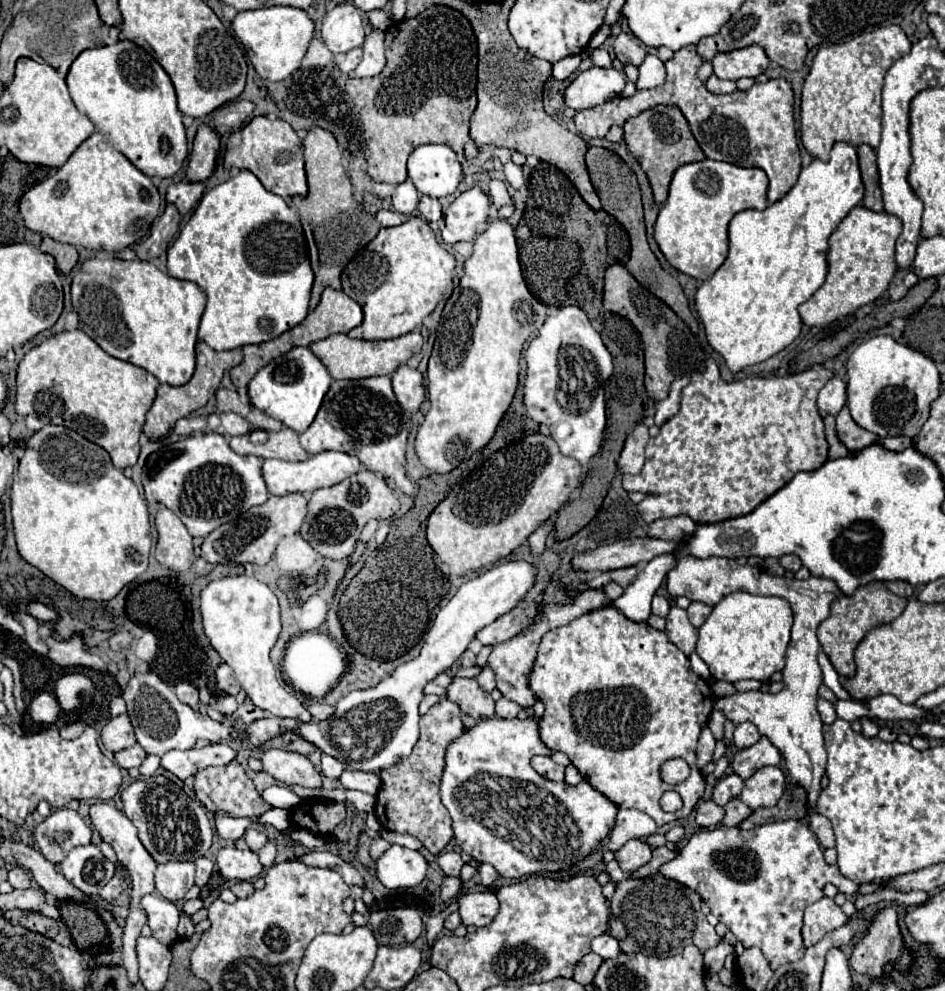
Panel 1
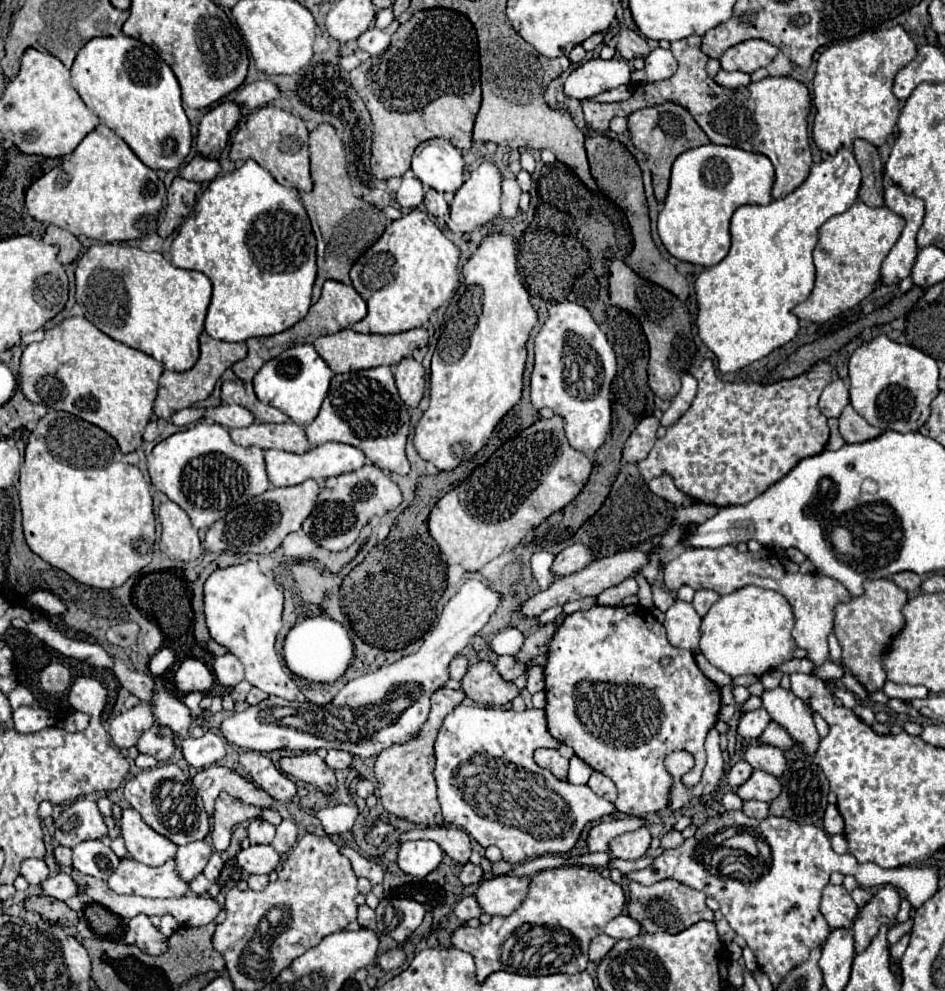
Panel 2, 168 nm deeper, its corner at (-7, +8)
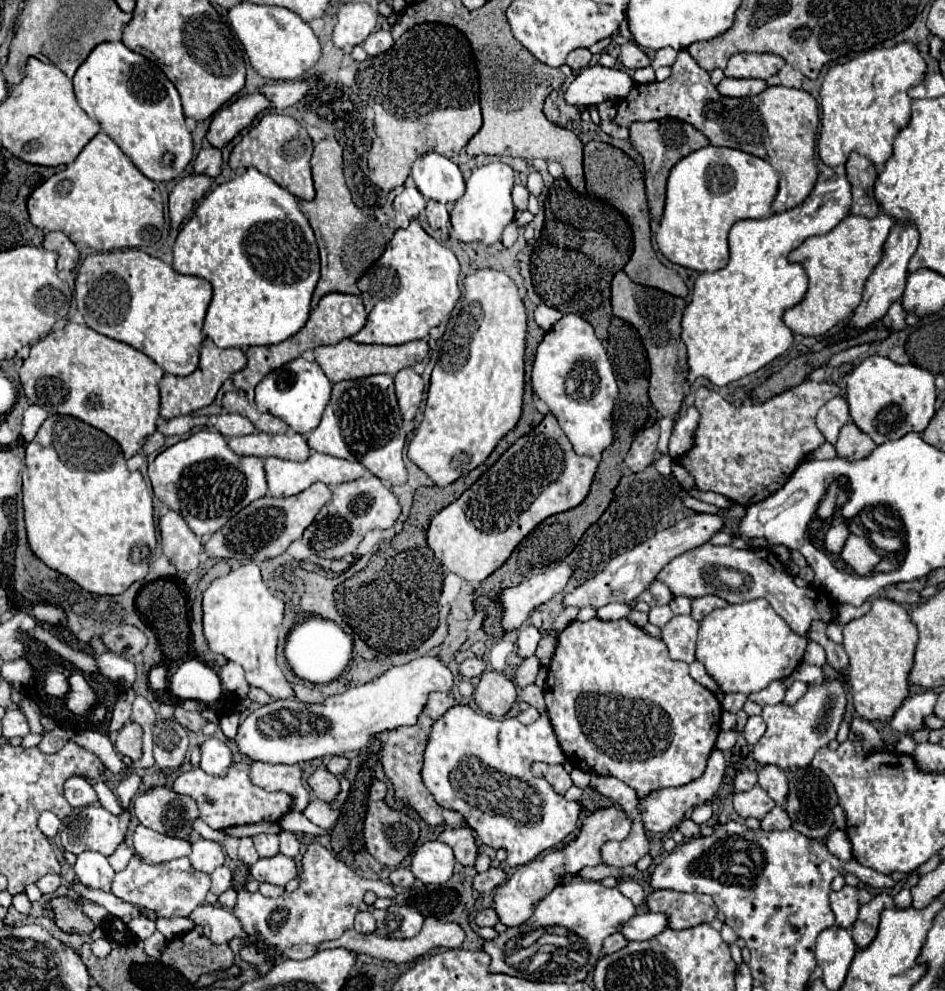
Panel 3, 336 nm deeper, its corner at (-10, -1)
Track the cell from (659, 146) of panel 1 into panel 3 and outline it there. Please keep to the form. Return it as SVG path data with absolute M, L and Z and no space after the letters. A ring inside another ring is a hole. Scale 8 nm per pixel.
M659 119L659 121L647 121L647 123L633 123L629 127L631 131L631 145L639 151L645 163L645 187L647 187L647 201L651 209L651 217L655 221L661 219L665 209L665 187L669 171L675 163L679 163L689 153L703 149L709 145L707 137L697 131L693 125L679 121L679 119Z

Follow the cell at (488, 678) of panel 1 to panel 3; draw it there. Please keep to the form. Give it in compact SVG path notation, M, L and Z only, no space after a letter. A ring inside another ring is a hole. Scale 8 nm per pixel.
M535 655L523 659L523 663L517 667L517 673L515 673L515 685L521 687L521 689L531 685L535 681L537 673L539 673L539 667L541 667L541 663Z

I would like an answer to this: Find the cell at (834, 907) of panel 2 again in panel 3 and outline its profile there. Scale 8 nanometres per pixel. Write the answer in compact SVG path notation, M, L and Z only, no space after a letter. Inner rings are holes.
M845 885L841 891L831 891L829 901L831 901L831 909L835 913L835 925L851 929L857 919L857 913L859 913L857 887Z

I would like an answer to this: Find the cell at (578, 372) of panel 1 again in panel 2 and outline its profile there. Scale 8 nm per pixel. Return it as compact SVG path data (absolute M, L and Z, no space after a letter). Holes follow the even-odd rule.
M568 300L558 304L558 302L547 303L548 320L542 326L542 330L536 336L536 362L534 362L534 370L532 370L532 388L530 388L530 398L532 398L532 406L536 410L548 406L552 408L558 416L562 416L564 420L564 432L566 438L570 442L570 446L574 446L576 450L584 452L584 454L592 454L596 452L608 432L610 432L610 422L612 422L612 408L610 408L610 384L616 376L616 356L612 352L612 346L608 344L604 332L598 328L598 324L594 322L594 318L590 316L590 312Z

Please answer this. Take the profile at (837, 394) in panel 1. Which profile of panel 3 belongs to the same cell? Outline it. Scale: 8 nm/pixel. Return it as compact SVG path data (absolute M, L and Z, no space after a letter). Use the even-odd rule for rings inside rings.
M833 397L831 401L827 401L819 413L817 413L817 427L819 431L825 435L825 439L829 443L837 443L839 437L839 429L849 421L849 405L843 397Z

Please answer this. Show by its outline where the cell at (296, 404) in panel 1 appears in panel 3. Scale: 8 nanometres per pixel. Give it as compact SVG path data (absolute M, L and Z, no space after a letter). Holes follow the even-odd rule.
M297 357L287 365L271 371L255 387L257 409L283 419L293 431L301 435L311 433L319 425L323 409L329 403L329 399L331 399L331 383L327 375L321 371L321 367L315 361L307 361L303 357Z

